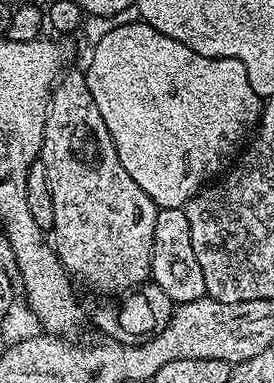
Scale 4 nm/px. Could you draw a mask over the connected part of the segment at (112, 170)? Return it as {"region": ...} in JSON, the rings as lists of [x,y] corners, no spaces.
{"region":[[[67,70],[50,92],[40,161],[48,173],[56,213],[52,246],[71,276],[79,284],[91,287],[96,294],[106,295],[102,297],[114,297],[110,295],[145,284],[150,279],[152,233],[156,233],[160,208],[136,181],[132,181],[128,169],[120,165],[120,153],[116,153],[112,133],[108,133],[108,125],[104,125],[104,117],[100,117],[100,109],[96,109],[96,101],[92,101],[92,93],[88,93],[86,77],[81,70]]]}

